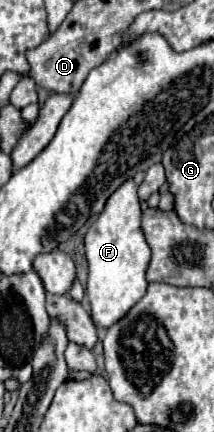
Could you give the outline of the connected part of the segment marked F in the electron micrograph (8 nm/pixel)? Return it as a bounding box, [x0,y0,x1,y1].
[85,180,151,328]

